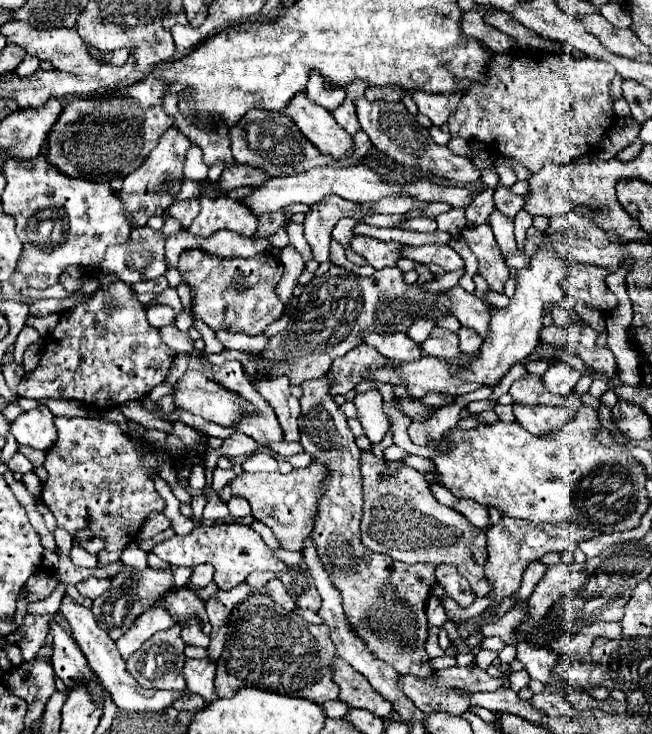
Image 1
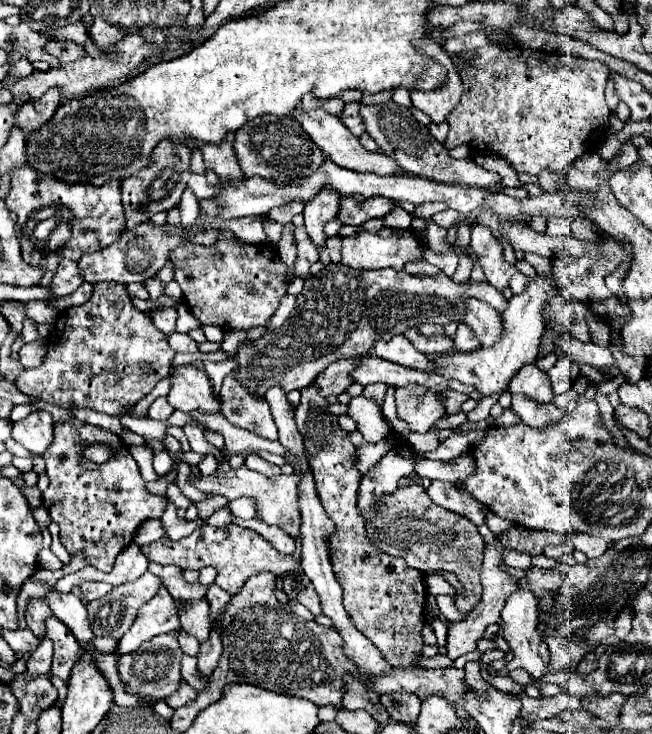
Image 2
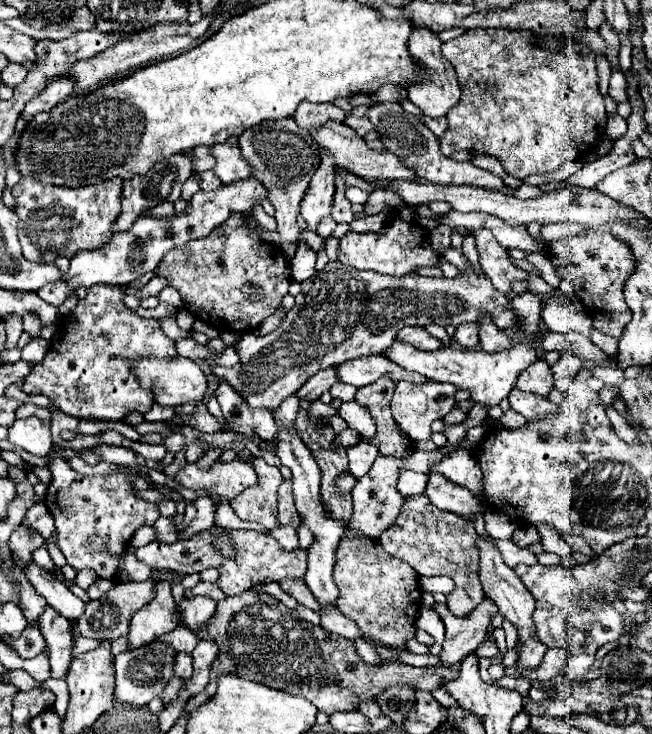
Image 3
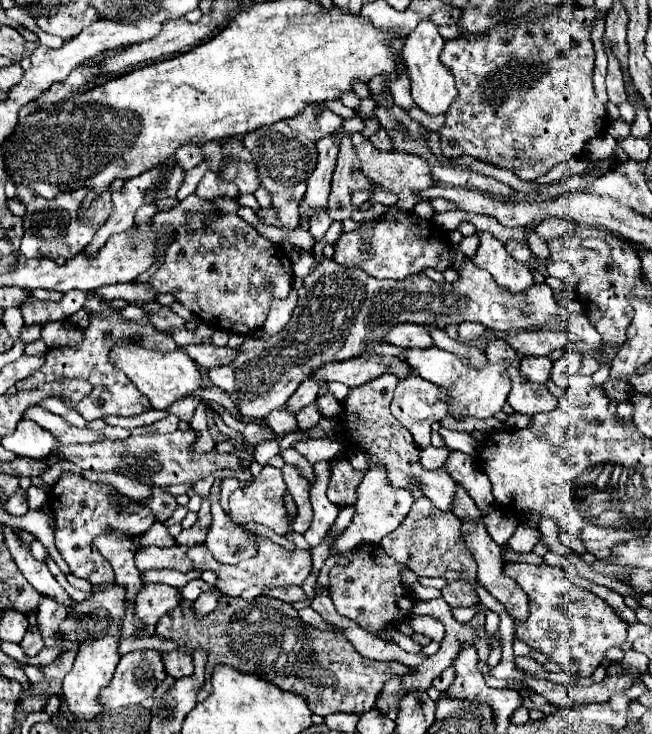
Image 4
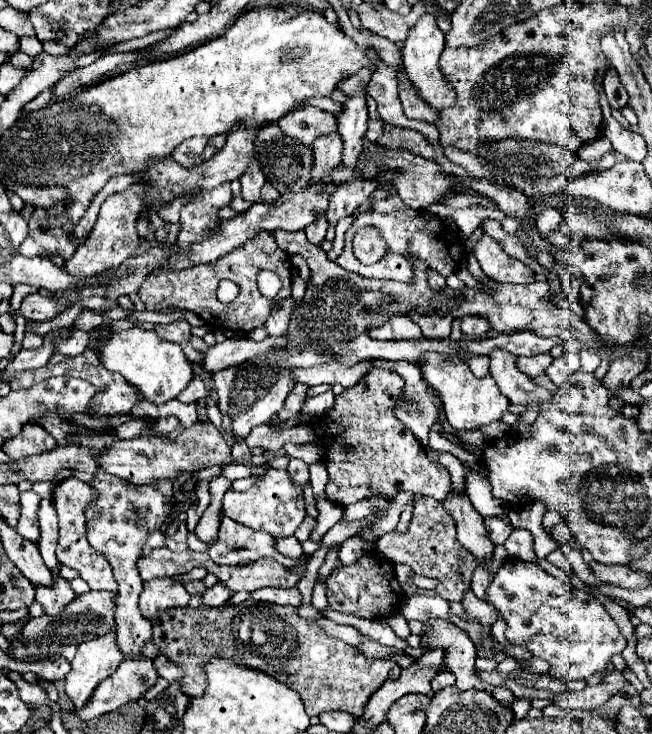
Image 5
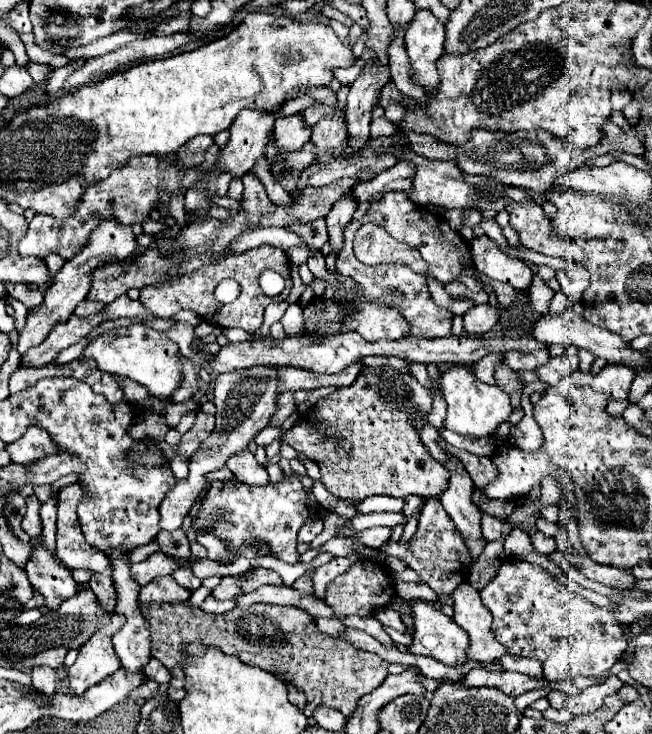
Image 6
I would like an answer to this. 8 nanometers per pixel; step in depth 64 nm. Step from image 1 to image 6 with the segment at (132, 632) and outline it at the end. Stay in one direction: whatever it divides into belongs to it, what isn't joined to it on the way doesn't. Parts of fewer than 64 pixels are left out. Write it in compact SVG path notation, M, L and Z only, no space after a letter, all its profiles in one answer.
M164 576L160 580L152 580L150 584L142 586L140 590L140 604L150 606L154 602L158 604L180 604L190 598L190 590L176 584L172 576Z

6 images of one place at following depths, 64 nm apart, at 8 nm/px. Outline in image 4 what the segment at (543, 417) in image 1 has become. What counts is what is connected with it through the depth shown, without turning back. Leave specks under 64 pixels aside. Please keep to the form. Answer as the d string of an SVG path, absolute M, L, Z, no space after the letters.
M516 364L508 370L508 376L512 378L512 390L508 396L508 404L518 414L534 416L540 410L552 410L556 406L554 396L548 392L548 388L532 388L530 384L524 384L524 380L520 380L520 370Z

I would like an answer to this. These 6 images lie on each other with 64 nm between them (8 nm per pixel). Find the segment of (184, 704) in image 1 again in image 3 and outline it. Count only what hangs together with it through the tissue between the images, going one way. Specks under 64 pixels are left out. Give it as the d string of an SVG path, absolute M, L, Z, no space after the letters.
M174 676L170 682L168 682L168 686L166 686L166 690L162 692L162 700L164 702L174 702L176 698L178 698L178 694L180 694L180 688L182 688L182 678L178 678L178 676Z

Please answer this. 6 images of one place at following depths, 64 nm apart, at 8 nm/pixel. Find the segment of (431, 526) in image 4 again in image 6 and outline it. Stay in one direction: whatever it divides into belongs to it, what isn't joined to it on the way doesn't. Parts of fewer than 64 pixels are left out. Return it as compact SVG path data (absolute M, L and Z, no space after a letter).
M428 498L422 502L418 514L418 528L408 542L386 540L380 546L380 552L384 556L394 556L398 560L404 560L422 580L426 580L426 584L438 596L452 596L452 592L470 574L470 566L474 562L466 544L460 540L460 536L456 536L456 526L452 524L452 518L444 512L438 498Z

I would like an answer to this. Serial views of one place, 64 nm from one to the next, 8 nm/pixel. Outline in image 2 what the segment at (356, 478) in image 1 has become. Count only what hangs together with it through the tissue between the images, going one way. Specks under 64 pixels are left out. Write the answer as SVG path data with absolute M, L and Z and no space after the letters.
M318 384L302 388L302 400L296 408L296 426L304 438L318 500L336 526L328 536L328 556L336 580L344 590L344 610L356 628L372 640L384 660L394 668L420 668L418 658L422 656L424 646L426 572L410 568L404 560L380 552L364 536L364 520L358 508L362 474L356 470L356 446L350 442L350 434L338 424L338 416L328 412L328 406L328 400L320 396Z

